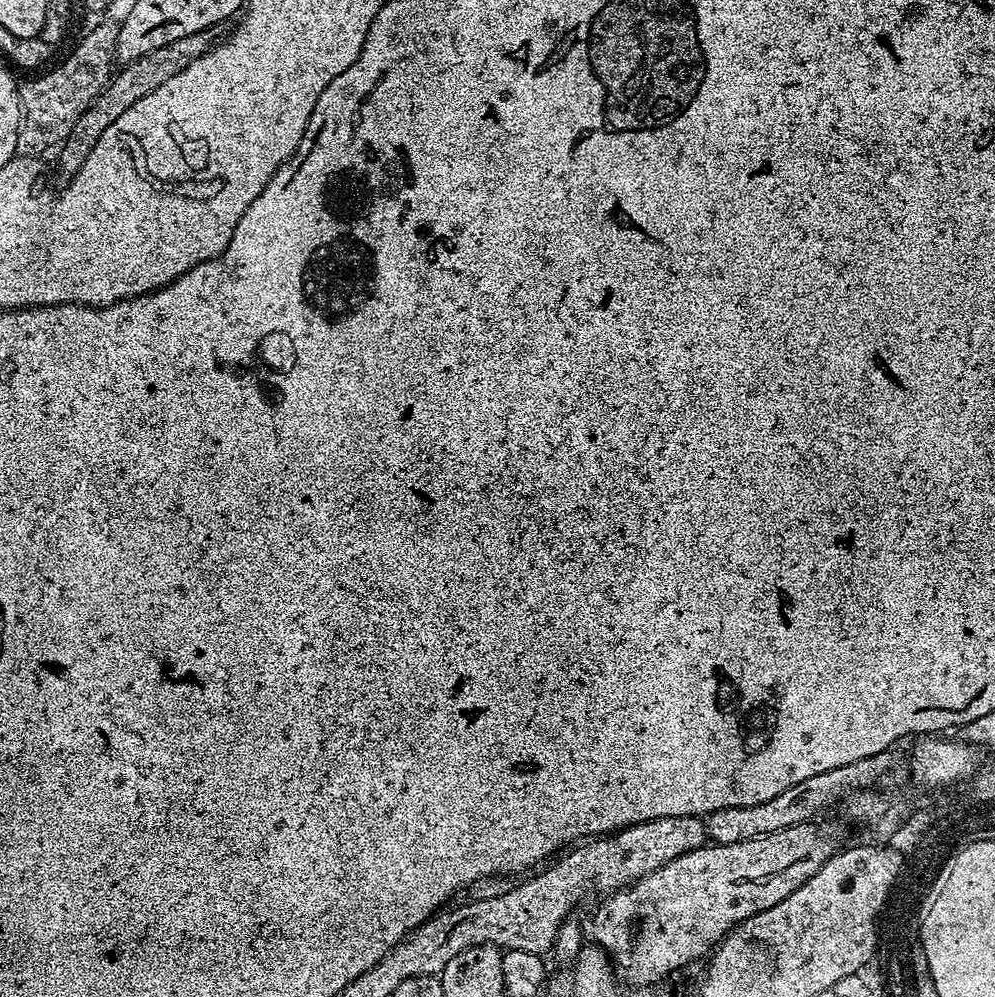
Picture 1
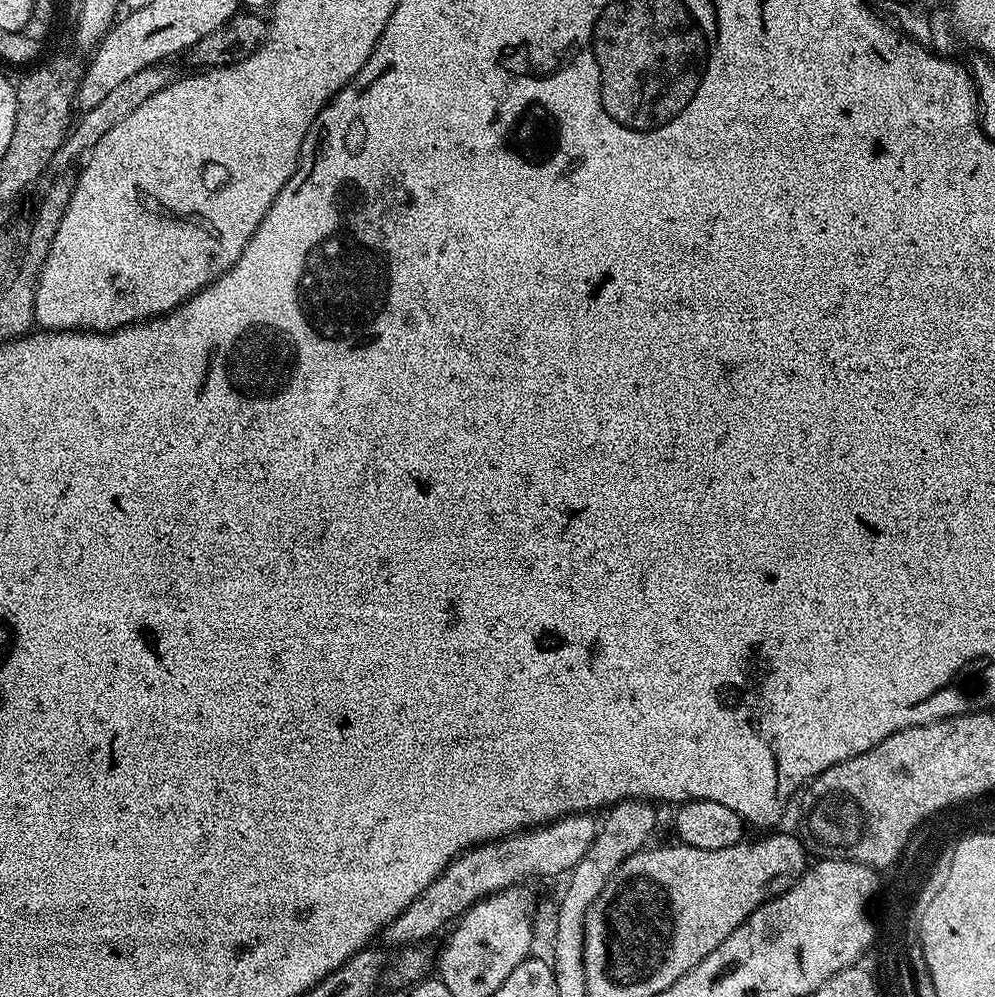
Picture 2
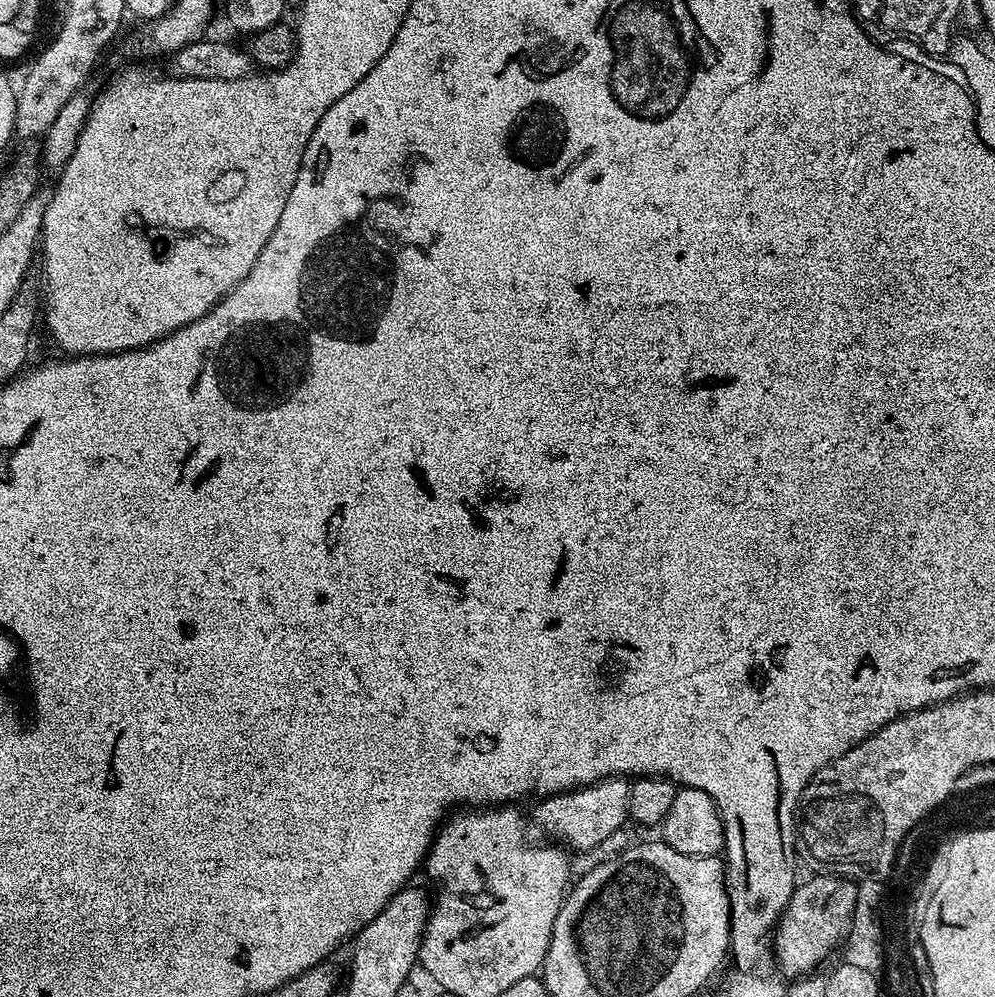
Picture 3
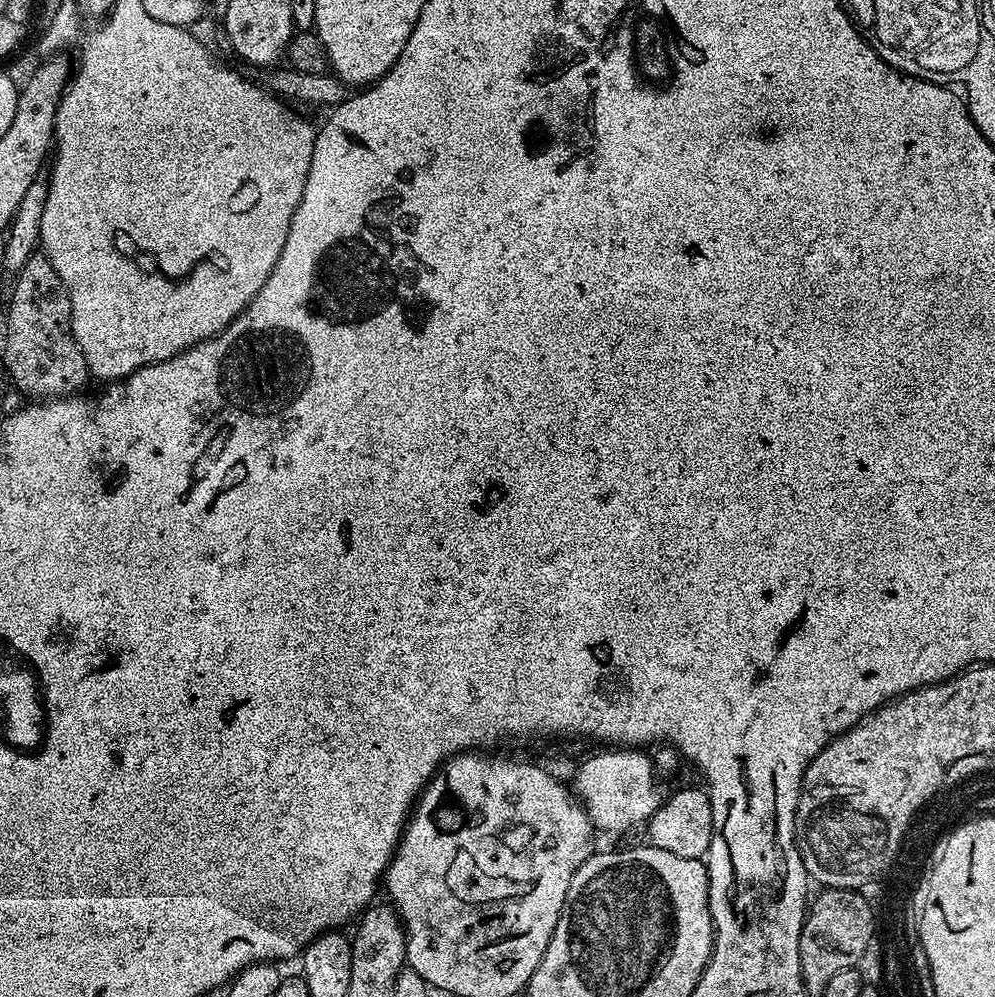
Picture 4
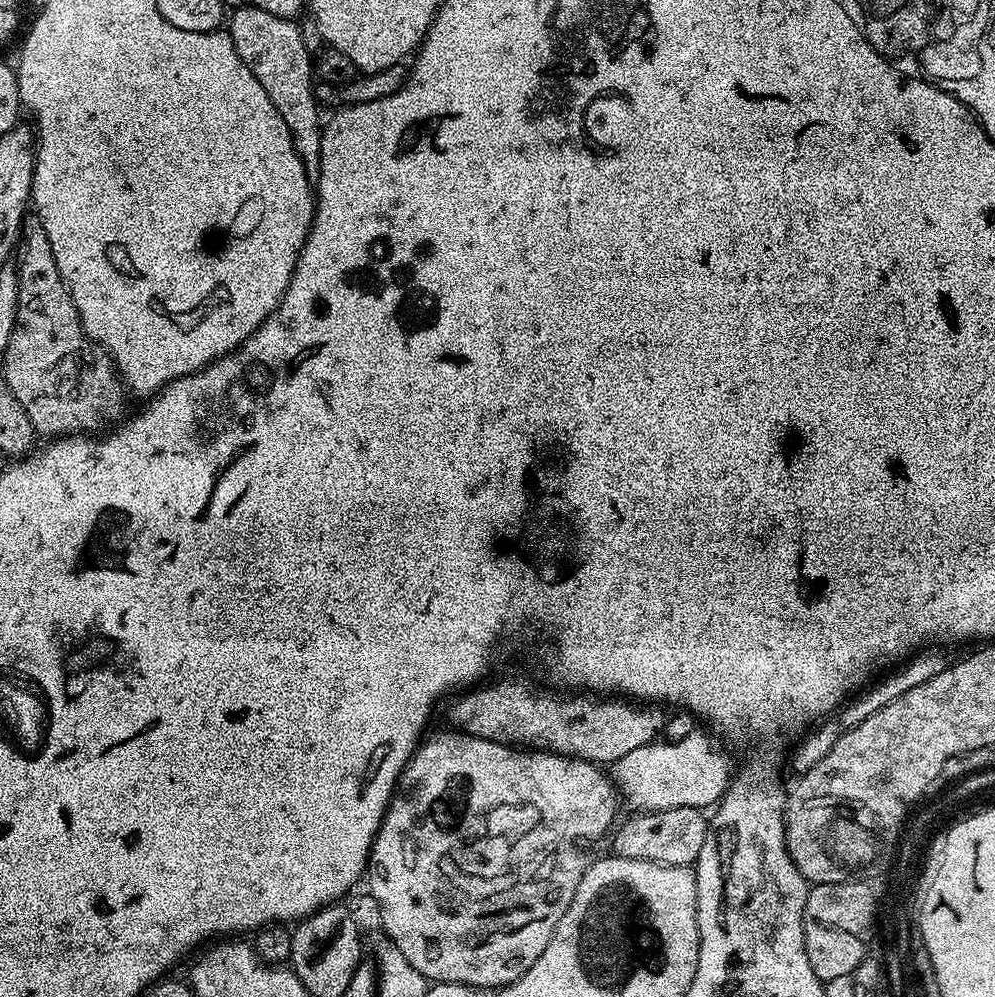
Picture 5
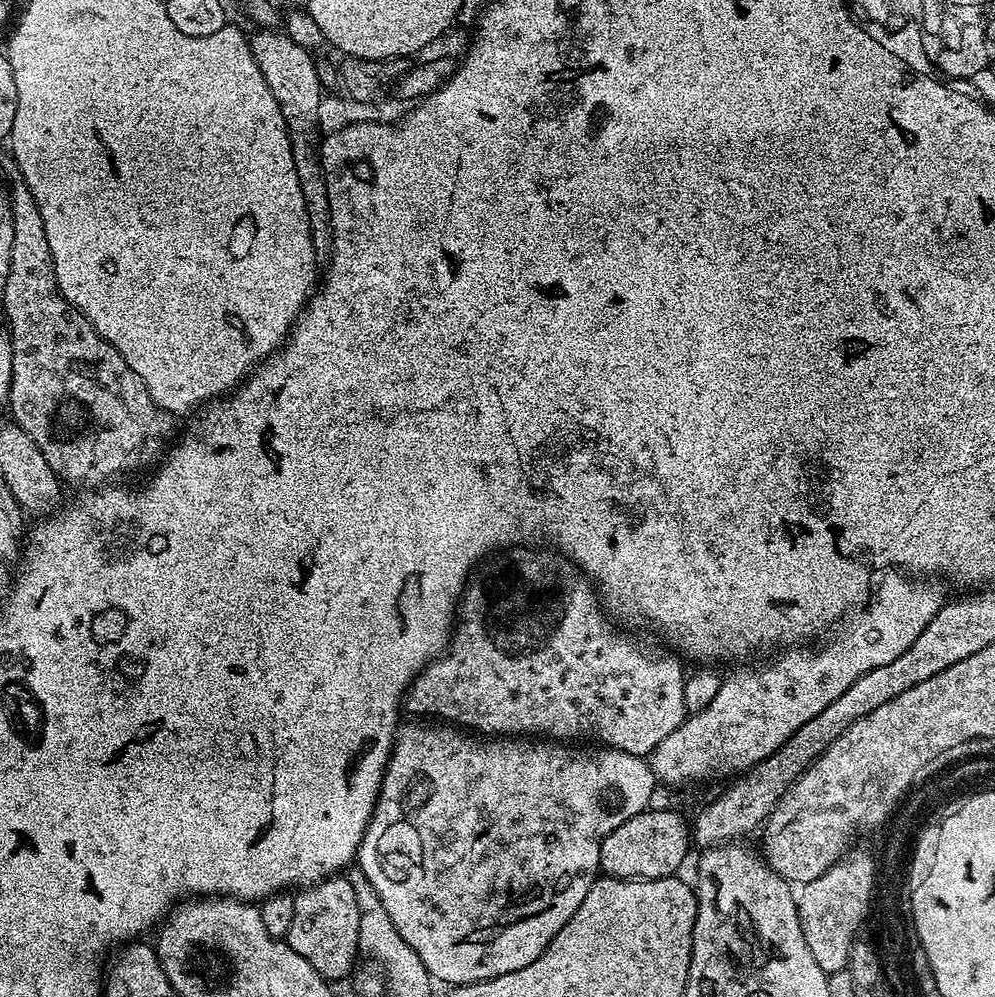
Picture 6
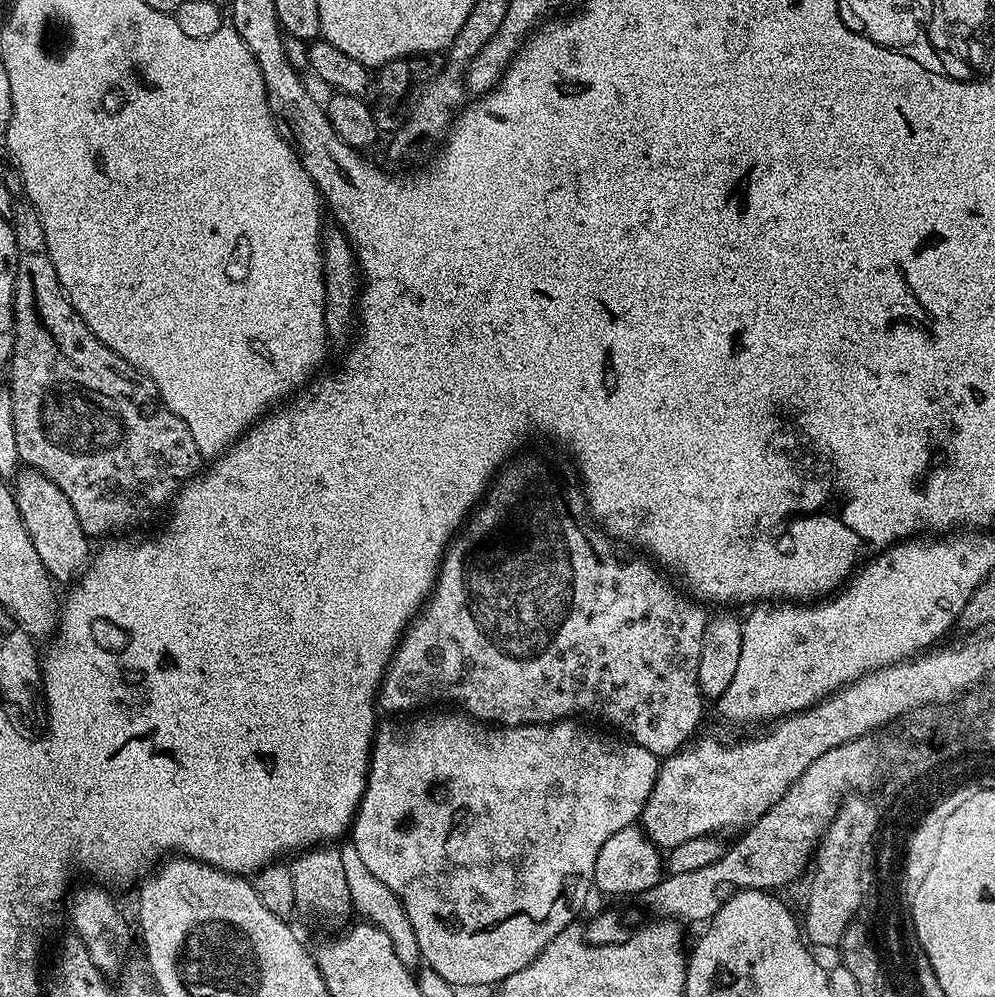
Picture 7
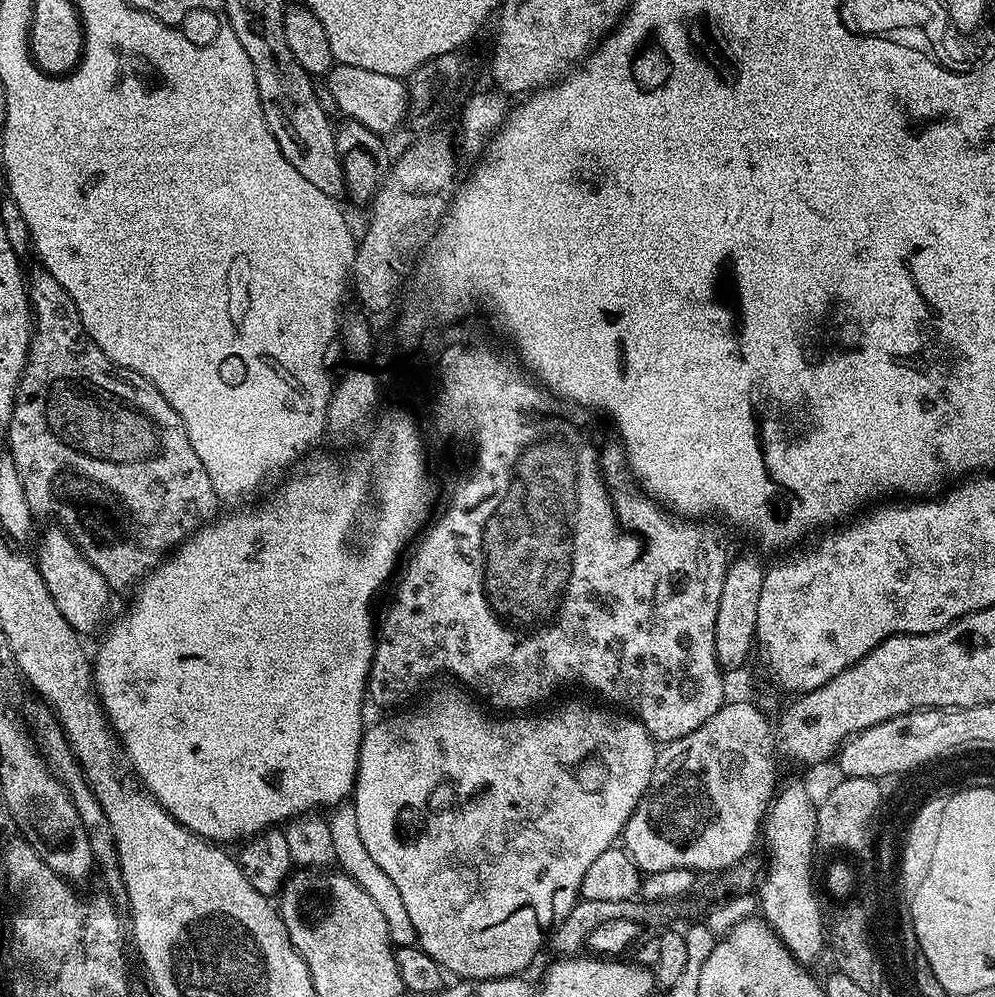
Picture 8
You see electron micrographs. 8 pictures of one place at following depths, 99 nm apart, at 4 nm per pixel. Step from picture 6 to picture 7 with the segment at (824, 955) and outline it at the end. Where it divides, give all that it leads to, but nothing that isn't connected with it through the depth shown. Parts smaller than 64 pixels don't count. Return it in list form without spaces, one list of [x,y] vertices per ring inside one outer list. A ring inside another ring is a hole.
[[[852,799],[824,831],[824,837],[814,853],[812,881],[808,884],[808,901],[804,904],[804,920],[802,916],[802,932],[809,945],[817,948],[823,943],[836,940],[844,927],[844,921],[856,908],[860,897],[858,870],[861,869],[862,854],[869,845],[874,824],[873,809],[864,801]]]

